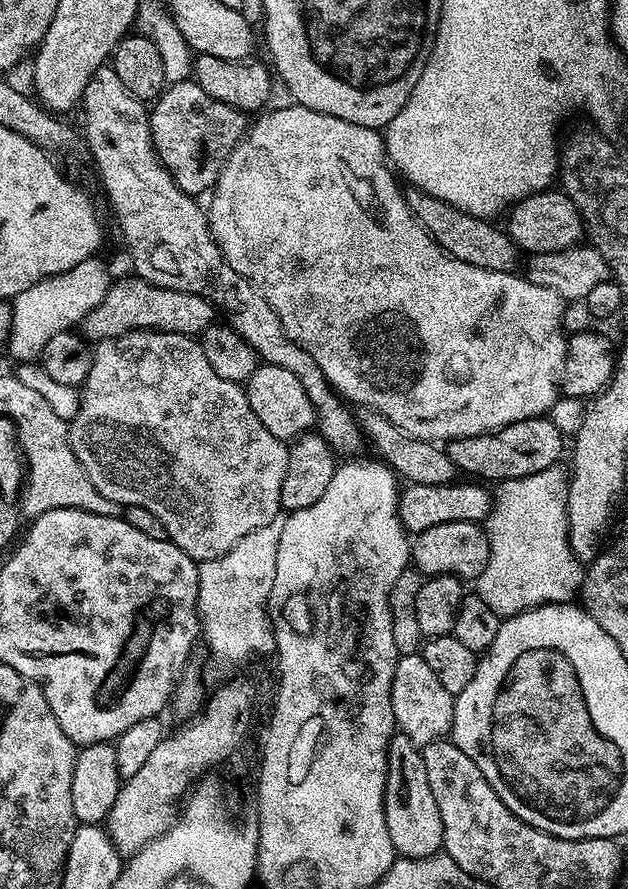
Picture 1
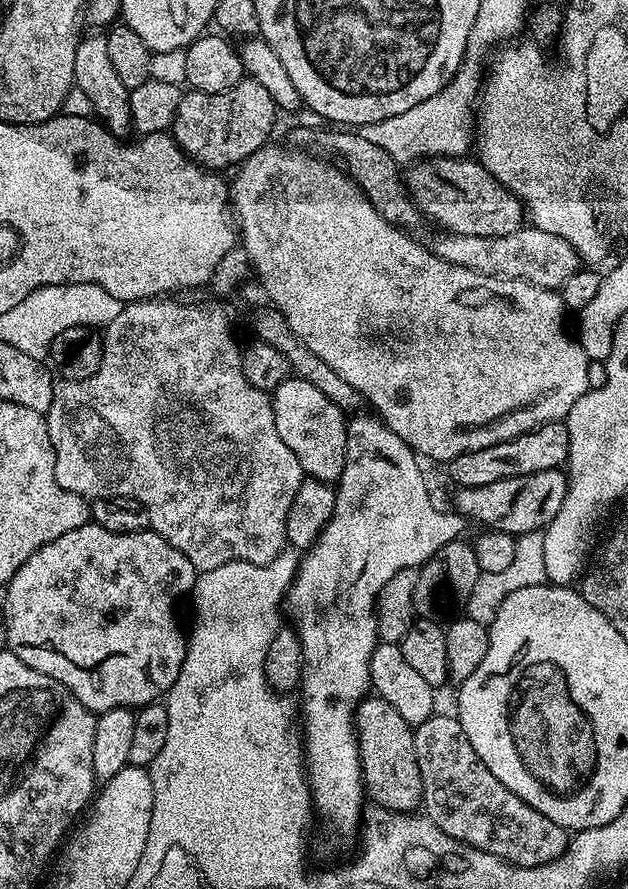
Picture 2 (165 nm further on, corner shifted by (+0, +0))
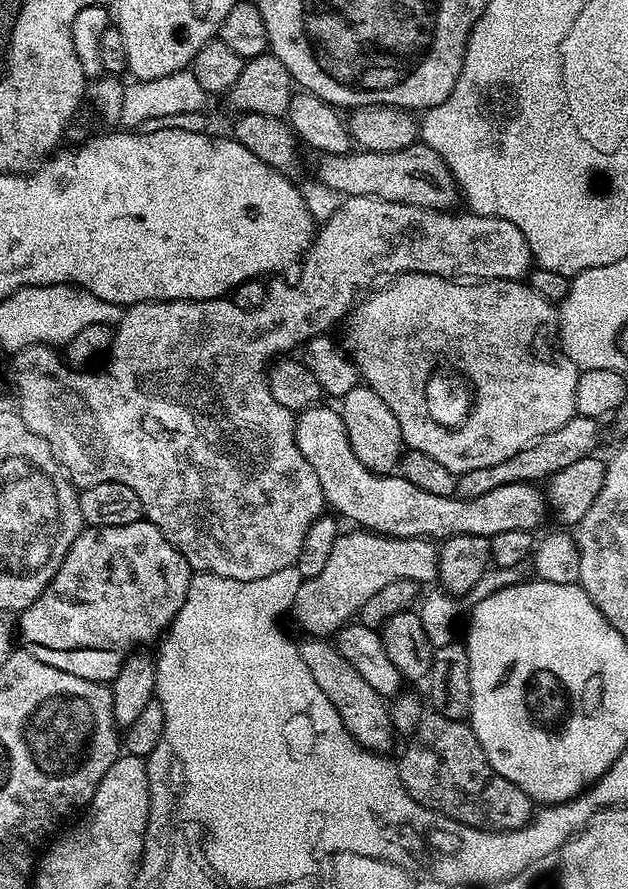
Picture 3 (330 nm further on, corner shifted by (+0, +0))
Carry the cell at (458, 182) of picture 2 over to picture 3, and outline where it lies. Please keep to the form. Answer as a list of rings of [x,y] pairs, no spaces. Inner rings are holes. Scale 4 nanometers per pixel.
[[[417,142],[406,146],[406,150],[394,150],[393,152],[365,152],[353,150],[344,156],[321,155],[316,164],[316,176],[332,192],[341,192],[341,197],[349,196],[373,196],[390,202],[402,202],[410,206],[422,206],[423,208],[438,208],[452,210],[457,207],[461,199],[460,190],[456,187],[456,179],[450,174],[446,162],[430,146],[423,142]]]

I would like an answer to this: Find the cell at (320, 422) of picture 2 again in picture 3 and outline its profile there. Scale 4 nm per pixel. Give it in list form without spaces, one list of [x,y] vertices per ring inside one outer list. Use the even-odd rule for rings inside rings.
[[[321,402],[308,408],[296,416],[294,438],[298,450],[302,450],[302,458],[310,462],[310,470],[318,477],[318,486],[322,486],[325,505],[337,517],[345,516],[353,520],[353,525],[361,529],[375,532],[382,536],[397,536],[399,540],[429,539],[433,542],[443,542],[451,536],[487,536],[489,538],[498,534],[506,534],[506,530],[522,530],[532,532],[547,517],[550,505],[543,491],[539,492],[536,484],[507,484],[489,490],[479,498],[460,498],[455,494],[443,496],[440,492],[431,492],[428,488],[419,488],[412,480],[397,474],[381,474],[371,472],[362,462],[358,462],[358,454],[350,446],[350,438],[346,434],[344,419],[340,417],[335,407],[327,408],[327,403]]]

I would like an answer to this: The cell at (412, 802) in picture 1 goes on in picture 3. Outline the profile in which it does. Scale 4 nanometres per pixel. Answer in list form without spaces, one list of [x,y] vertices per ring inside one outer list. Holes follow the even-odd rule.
[[[308,636],[304,638],[304,641],[299,641],[298,647],[302,654],[302,662],[306,662],[306,666],[310,666],[310,674],[314,674],[314,682],[318,682],[318,686],[322,686],[322,690],[326,690],[326,698],[330,698],[330,702],[334,702],[346,730],[350,730],[353,738],[363,748],[369,748],[372,752],[391,753],[392,739],[397,739],[398,733],[392,724],[392,709],[389,701],[380,696],[378,690],[374,690],[374,686],[370,686],[370,682],[366,682],[366,678],[362,678],[362,674],[358,674],[358,670],[354,670],[354,666],[350,666],[350,662],[346,662],[346,658],[342,658],[342,654],[336,649],[335,643],[331,639]]]

